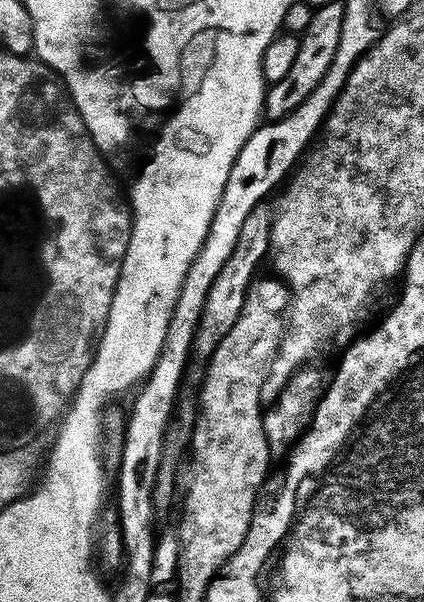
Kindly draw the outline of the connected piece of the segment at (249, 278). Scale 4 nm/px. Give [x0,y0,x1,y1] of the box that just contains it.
[192,204,273,359]

